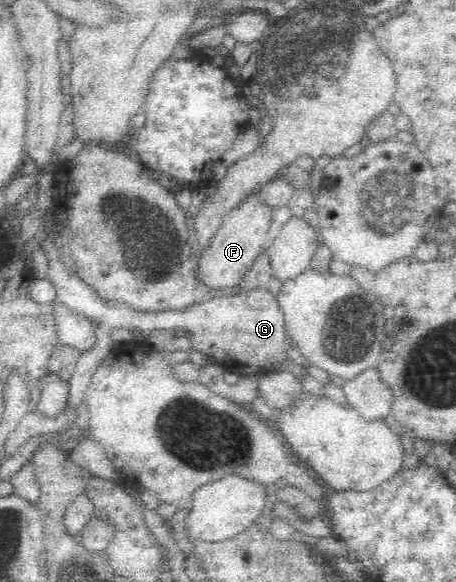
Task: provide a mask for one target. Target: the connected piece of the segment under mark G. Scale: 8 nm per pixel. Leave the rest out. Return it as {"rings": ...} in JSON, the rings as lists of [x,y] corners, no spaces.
{"rings":[[[49,229],[47,239],[40,245],[49,259],[47,279],[57,286],[57,298],[64,307],[73,313],[81,314],[91,320],[97,327],[98,343],[81,354],[75,371],[70,377],[72,385],[71,401],[68,407],[77,407],[81,403],[103,361],[113,348],[111,331],[129,329],[141,333],[165,333],[176,336],[183,335],[189,341],[190,349],[205,355],[226,371],[234,372],[242,377],[259,379],[271,373],[283,373],[295,369],[291,353],[299,351],[297,340],[289,333],[287,312],[279,303],[277,295],[269,287],[247,288],[245,293],[235,295],[219,295],[202,301],[195,301],[189,307],[165,309],[165,311],[143,311],[115,300],[106,300],[97,294],[91,286],[83,283],[78,277],[71,275],[60,263],[54,247],[54,230]]]}

